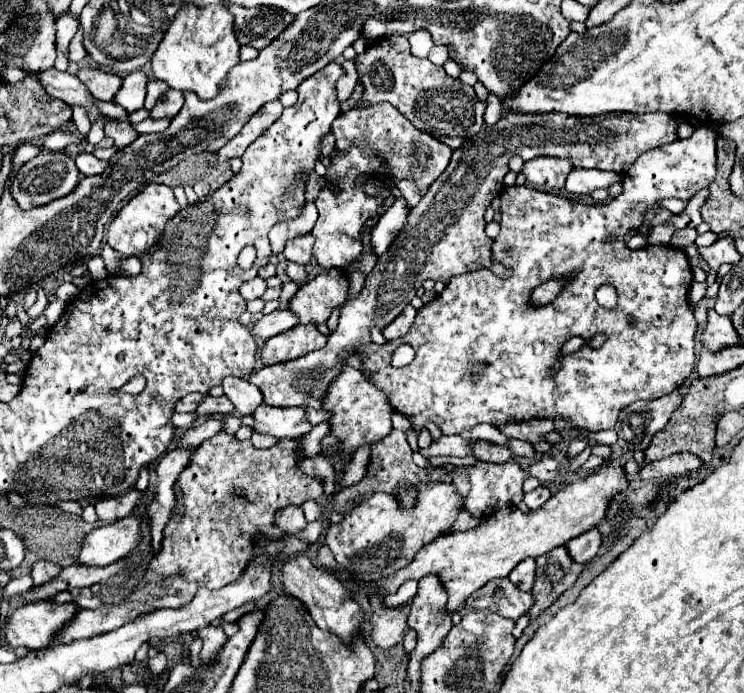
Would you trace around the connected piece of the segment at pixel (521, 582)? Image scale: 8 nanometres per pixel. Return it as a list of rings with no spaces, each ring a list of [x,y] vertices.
[[[522,560],[522,564],[518,564],[518,568],[514,568],[514,572],[508,574],[510,582],[516,584],[518,590],[530,592],[532,584],[534,584],[534,570],[536,570],[536,562],[532,560]]]

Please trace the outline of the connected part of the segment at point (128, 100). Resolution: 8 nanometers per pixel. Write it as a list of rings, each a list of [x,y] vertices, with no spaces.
[[[138,70],[138,72],[132,72],[124,78],[124,84],[120,88],[120,92],[116,94],[116,102],[126,108],[128,112],[136,112],[138,108],[142,108],[144,104],[144,96],[146,96],[146,82],[148,82],[148,76]]]

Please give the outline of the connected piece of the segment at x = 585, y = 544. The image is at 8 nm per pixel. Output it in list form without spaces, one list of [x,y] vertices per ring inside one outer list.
[[[592,528],[590,532],[584,532],[582,536],[574,538],[574,540],[568,540],[566,542],[566,550],[570,552],[570,558],[578,564],[586,564],[588,560],[592,560],[598,552],[602,544],[602,536],[596,528]]]

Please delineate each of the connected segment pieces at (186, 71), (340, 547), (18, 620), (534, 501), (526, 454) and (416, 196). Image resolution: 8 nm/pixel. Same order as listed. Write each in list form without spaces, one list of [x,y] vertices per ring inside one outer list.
[[[184,4],[178,16],[170,22],[158,50],[152,56],[154,78],[168,82],[174,90],[196,92],[202,100],[210,100],[218,94],[228,70],[238,64],[240,44],[234,34],[234,16],[222,4],[194,6]]]
[[[452,482],[420,484],[410,508],[402,506],[402,502],[390,494],[376,492],[344,514],[340,524],[332,524],[328,528],[326,544],[330,546],[336,562],[344,566],[358,584],[368,584],[408,566],[426,542],[442,536],[444,530],[454,524],[462,508],[464,500],[458,496]]]
[[[38,600],[24,604],[4,624],[4,638],[10,648],[46,648],[54,640],[56,632],[68,624],[76,612],[78,606],[74,602],[54,604],[50,600]]]
[[[538,486],[536,490],[524,494],[524,502],[526,502],[526,506],[528,506],[530,510],[540,508],[548,498],[550,498],[550,490],[548,490],[546,486]]]
[[[510,438],[510,440],[508,440],[508,450],[510,450],[512,454],[516,454],[516,456],[524,458],[524,460],[536,458],[536,452],[534,452],[534,448],[532,448],[528,442],[524,442],[524,440],[516,440],[516,438]]]
[[[398,180],[398,190],[400,190],[402,196],[408,200],[408,206],[410,206],[410,208],[414,208],[414,206],[420,202],[420,198],[422,198],[422,192],[420,192],[420,188],[416,186],[414,180]]]

